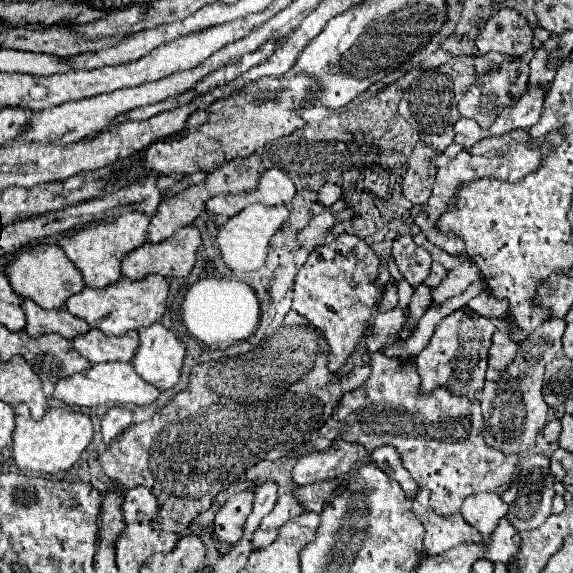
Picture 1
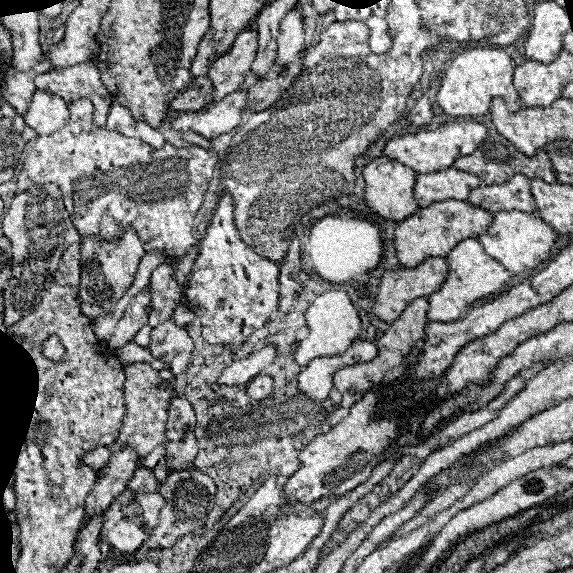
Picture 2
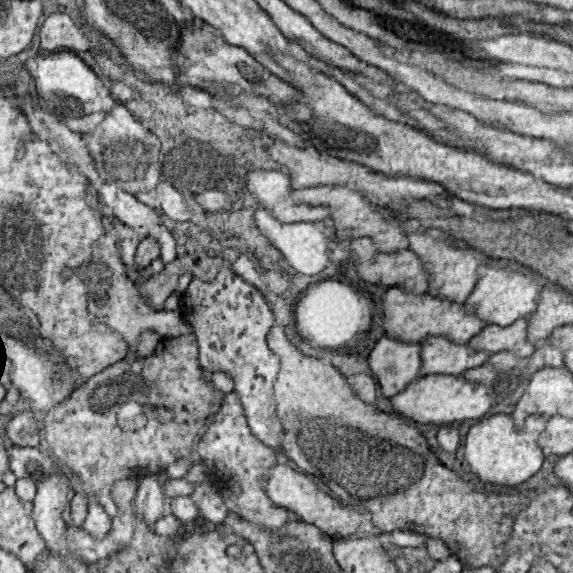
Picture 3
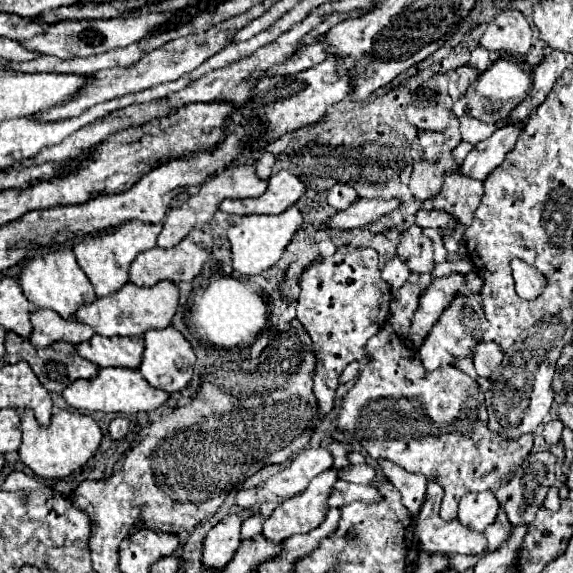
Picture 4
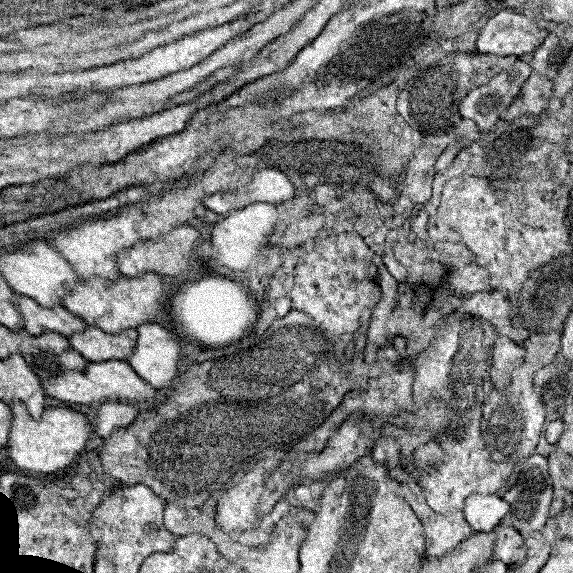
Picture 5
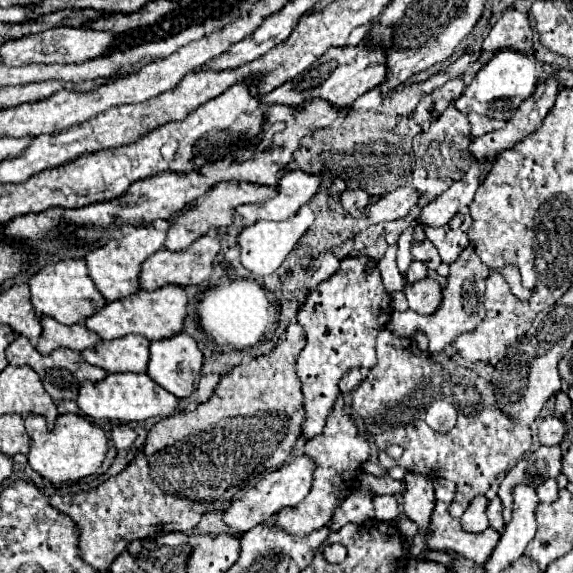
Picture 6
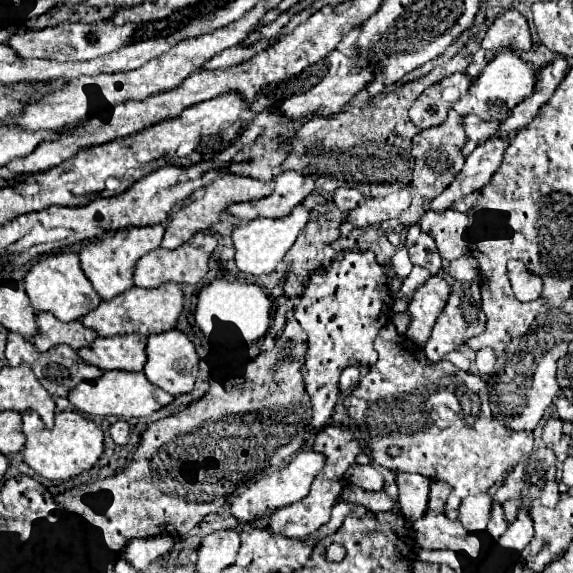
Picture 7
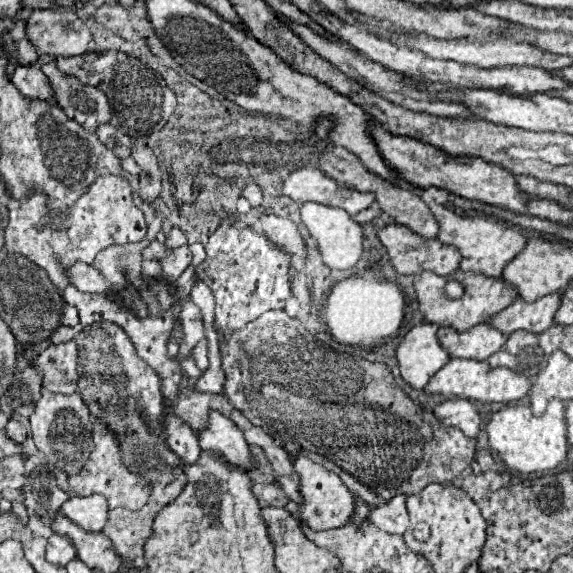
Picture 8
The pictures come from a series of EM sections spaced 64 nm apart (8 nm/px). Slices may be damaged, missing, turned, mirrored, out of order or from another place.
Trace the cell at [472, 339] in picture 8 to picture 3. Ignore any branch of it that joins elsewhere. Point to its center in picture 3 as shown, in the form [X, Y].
[437, 358]

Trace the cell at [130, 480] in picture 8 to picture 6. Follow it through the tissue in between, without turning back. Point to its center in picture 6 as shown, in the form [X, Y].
[446, 418]

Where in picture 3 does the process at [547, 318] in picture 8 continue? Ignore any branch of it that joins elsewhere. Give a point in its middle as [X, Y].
[492, 340]

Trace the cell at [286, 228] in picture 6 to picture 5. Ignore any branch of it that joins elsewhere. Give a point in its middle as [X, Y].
[239, 239]

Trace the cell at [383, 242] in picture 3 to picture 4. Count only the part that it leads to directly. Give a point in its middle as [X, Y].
[237, 183]

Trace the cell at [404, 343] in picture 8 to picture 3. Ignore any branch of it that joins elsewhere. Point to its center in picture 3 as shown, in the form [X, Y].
[395, 366]

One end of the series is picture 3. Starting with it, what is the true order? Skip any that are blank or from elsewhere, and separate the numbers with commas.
3, 6, 7, 4, 2, 1, 5, 8

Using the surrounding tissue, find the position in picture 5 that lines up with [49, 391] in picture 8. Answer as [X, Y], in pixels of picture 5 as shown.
[523, 391]

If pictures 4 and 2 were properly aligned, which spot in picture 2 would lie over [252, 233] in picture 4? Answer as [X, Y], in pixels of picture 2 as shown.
[332, 331]

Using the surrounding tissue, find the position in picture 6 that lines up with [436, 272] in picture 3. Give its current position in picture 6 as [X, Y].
[136, 272]

